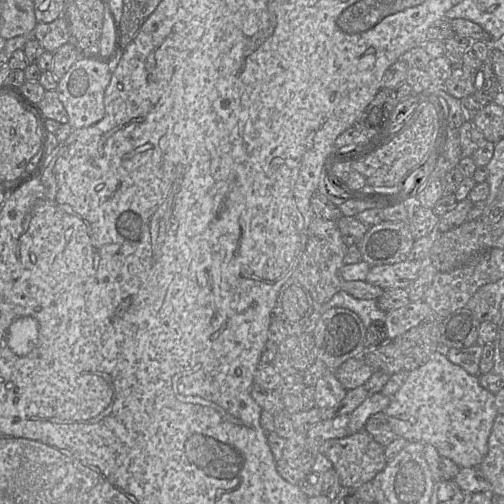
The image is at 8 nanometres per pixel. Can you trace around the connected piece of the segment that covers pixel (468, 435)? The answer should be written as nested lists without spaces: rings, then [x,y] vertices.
[[[444,351],[434,352],[428,361],[422,366],[410,371],[400,389],[390,398],[390,403],[384,411],[389,425],[396,436],[406,439],[408,442],[418,442],[434,446],[441,457],[455,462],[460,468],[478,467],[488,453],[488,440],[496,417],[499,415],[495,407],[495,395],[485,390],[479,383],[479,377],[466,372],[462,367],[453,364],[445,356]]]

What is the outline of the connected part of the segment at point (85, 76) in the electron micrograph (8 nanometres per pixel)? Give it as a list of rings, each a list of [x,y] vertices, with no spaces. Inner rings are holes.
[[[79,57],[59,80],[56,93],[62,103],[68,123],[74,129],[85,128],[99,122],[105,113],[104,95],[112,76],[112,64]]]

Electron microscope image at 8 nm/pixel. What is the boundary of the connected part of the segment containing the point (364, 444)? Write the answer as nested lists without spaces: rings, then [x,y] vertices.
[[[363,429],[339,439],[323,442],[316,452],[327,457],[343,488],[358,488],[386,466],[384,448]]]

